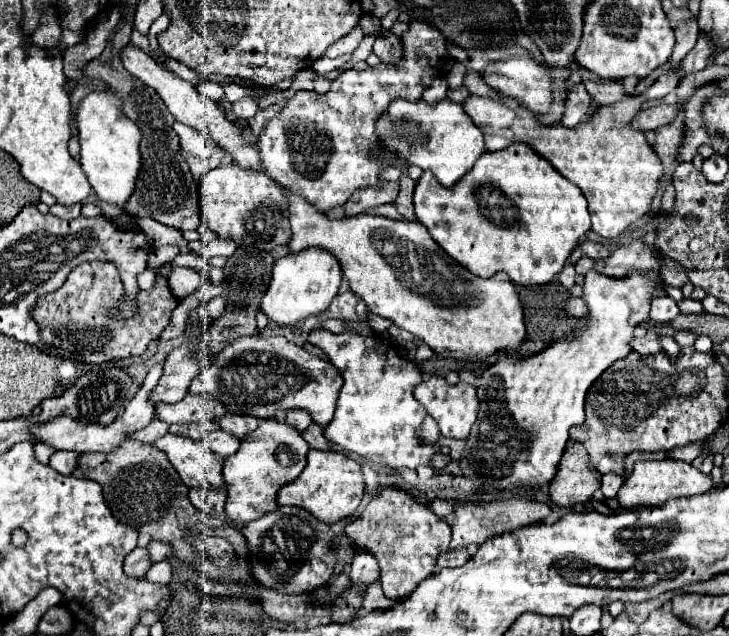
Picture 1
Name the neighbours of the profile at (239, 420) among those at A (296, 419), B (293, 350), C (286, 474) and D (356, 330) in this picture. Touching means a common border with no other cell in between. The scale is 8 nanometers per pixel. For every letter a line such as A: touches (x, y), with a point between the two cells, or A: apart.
A: apart
B: touches (244, 414)
C: touches (252, 430)
D: apart

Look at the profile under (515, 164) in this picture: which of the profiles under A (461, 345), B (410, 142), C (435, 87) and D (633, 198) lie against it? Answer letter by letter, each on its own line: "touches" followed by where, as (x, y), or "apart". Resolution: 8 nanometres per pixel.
A: touches (460, 263)
B: touches (455, 181)
C: apart
D: touches (554, 169)

